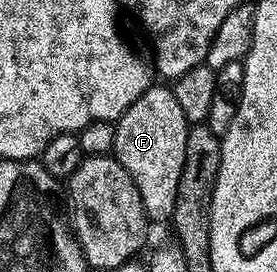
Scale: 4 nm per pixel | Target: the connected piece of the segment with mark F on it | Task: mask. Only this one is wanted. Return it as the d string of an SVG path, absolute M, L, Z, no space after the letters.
M151 86L144 90L140 98L116 122L118 143L112 153L115 160L128 170L132 182L136 182L136 190L140 190L140 202L146 211L147 221L155 224L166 224L174 214L174 192L180 186L182 173L182 153L186 151L190 128L182 118L180 106L174 104L174 93L169 87Z

